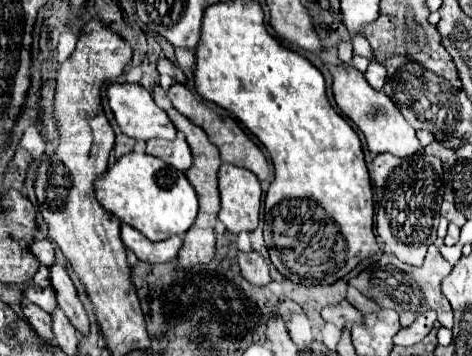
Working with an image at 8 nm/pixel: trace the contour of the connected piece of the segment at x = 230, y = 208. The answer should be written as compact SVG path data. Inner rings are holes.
M221 164L217 178L221 194L219 220L233 234L253 232L259 224L261 210L261 186L257 176L245 168Z

